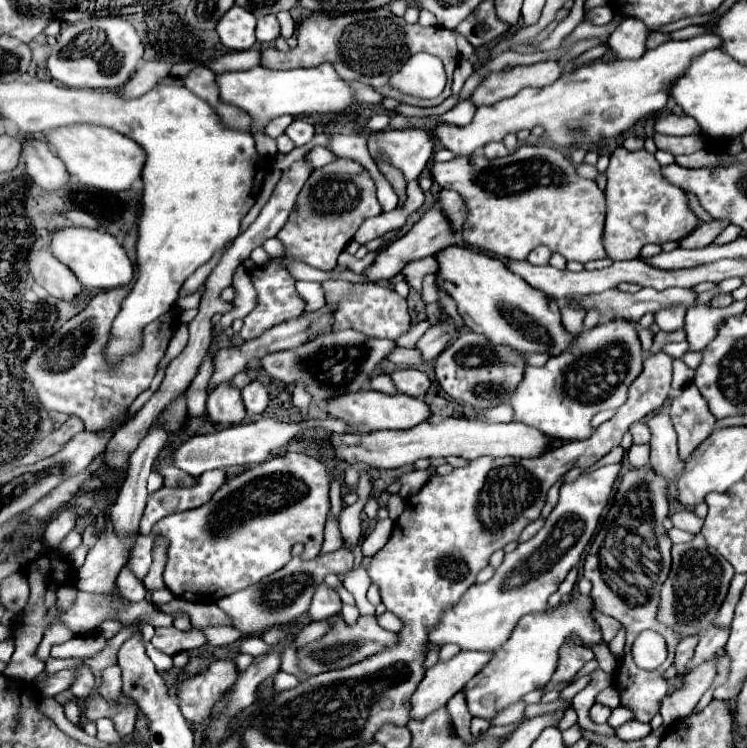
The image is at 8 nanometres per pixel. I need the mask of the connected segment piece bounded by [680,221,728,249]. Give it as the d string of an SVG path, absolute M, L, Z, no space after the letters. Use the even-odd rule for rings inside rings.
M712 221L712 223L700 223L688 237L684 237L680 241L680 247L684 249L698 249L698 247L706 247L712 243L712 239L716 239L716 235L726 227L728 223L720 223L720 221Z

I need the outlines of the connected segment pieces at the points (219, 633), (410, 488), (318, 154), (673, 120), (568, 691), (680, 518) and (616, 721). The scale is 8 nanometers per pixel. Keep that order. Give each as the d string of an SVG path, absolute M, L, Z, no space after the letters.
M206 627L202 629L204 635L212 637L208 639L210 645L228 645L236 641L236 635L240 635L240 631L236 631L234 627Z
M414 469L414 471L410 471L410 473L402 473L402 475L396 479L396 481L400 483L398 497L408 499L410 495L418 493L418 491L424 487L424 483L426 483L434 473L436 473L436 471L430 471L430 469L424 469L424 471Z
M316 145L316 147L312 147L312 149L308 151L306 159L310 161L312 169L316 169L316 167L322 167L322 165L328 165L330 161L334 161L334 159L336 159L336 155L334 155L334 153L330 153L326 147Z
M678 115L660 117L656 121L654 129L660 133L668 133L668 135L698 135L698 123L688 115L684 115L684 117L678 117Z
M587 675L579 678L578 680L568 684L560 695L559 699L570 701L574 698L574 696L579 693L582 689L584 689L587 684L590 682L591 676Z
M688 509L676 511L674 515L670 515L670 521L674 523L674 527L684 529L684 531L690 531L690 533L698 533L700 527L702 527L702 519L698 519L698 517L696 517L692 511L688 511Z
M616 707L614 711L612 711L612 715L610 715L610 719L608 719L608 725L610 727L620 727L622 723L626 723L626 721L630 721L632 719L632 711L626 711L626 707Z

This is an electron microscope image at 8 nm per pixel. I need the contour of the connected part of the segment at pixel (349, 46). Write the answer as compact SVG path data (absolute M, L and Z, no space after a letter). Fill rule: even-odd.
M380 7L368 13L348 13L348 15L322 15L322 13L310 13L302 17L298 23L298 45L290 49L288 53L278 51L275 47L269 47L261 51L261 61L264 67L276 67L276 69L296 69L296 67L318 67L320 63L330 63L340 79L348 81L362 81L370 87L374 87L384 97L392 97L396 101L405 99L406 104L416 107L431 107L430 99L420 99L410 95L402 95L398 91L392 91L388 87L388 79L392 73L396 73L402 67L404 61L414 53L430 53L442 59L446 69L446 89L440 97L436 97L434 103L442 103L446 97L452 95L450 83L452 73L458 63L458 49L456 49L456 33L444 27L422 27L422 25L408 25L402 17L396 17L390 7Z

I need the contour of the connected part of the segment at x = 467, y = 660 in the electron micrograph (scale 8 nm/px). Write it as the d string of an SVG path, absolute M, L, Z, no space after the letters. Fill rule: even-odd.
M460 651L448 661L430 667L412 697L412 717L424 717L448 703L490 659L492 651Z

